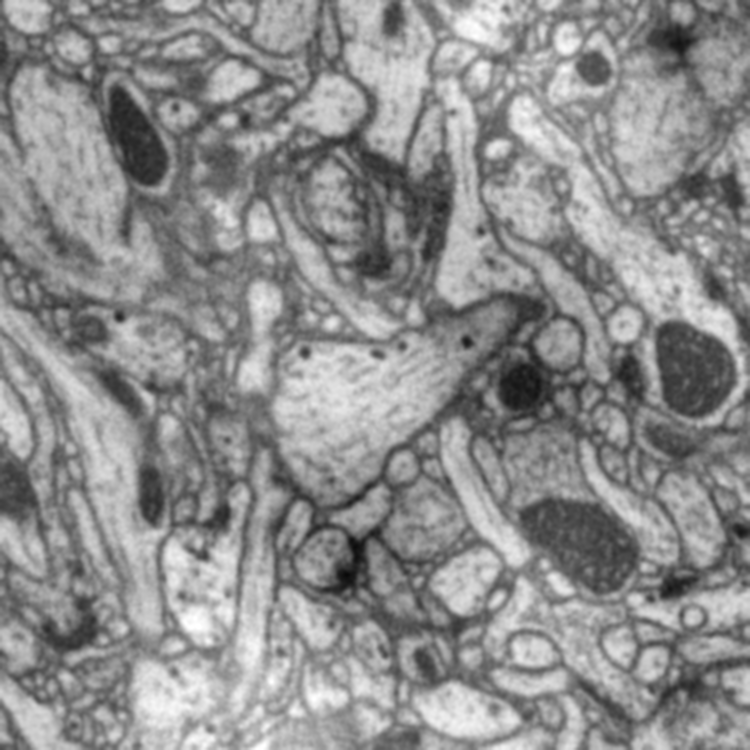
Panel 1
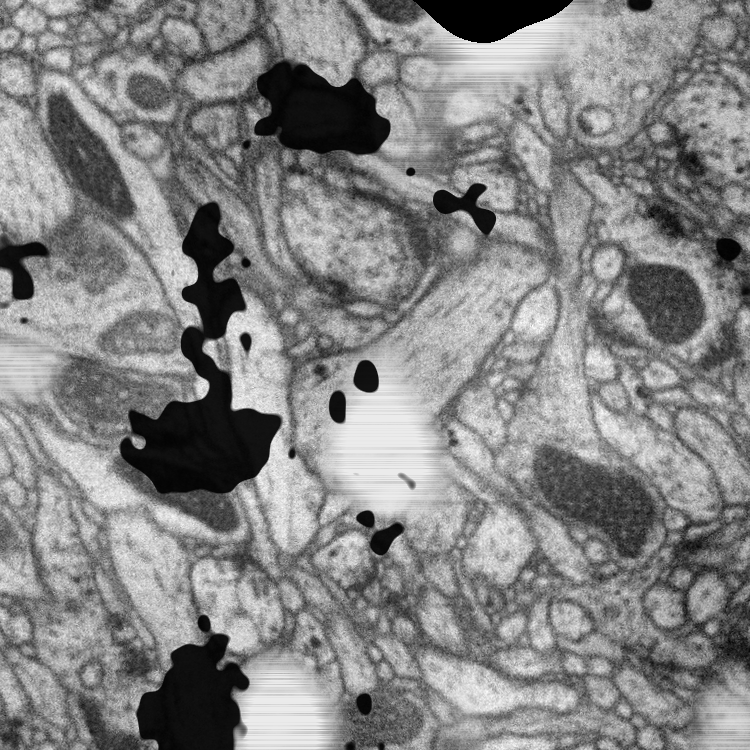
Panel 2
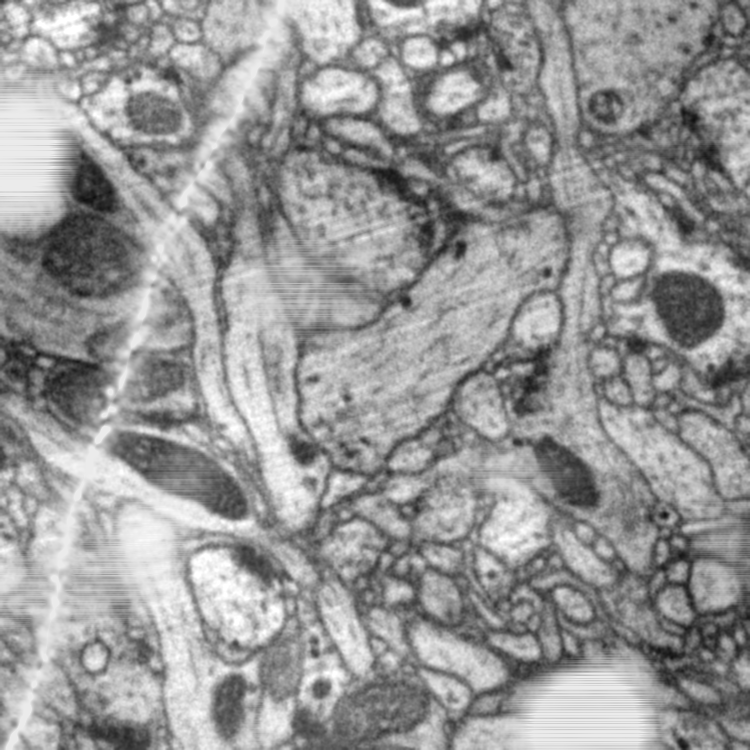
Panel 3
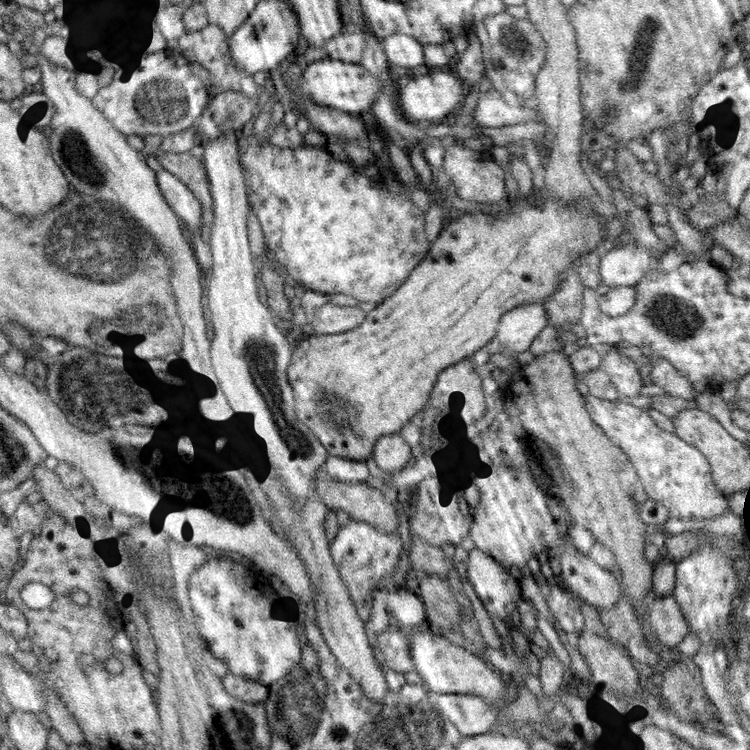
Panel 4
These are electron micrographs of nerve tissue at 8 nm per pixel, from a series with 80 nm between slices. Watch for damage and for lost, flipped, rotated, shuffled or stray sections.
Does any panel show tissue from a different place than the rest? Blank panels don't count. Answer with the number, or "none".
none

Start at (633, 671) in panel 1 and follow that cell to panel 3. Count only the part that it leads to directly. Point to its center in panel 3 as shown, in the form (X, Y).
(715, 587)

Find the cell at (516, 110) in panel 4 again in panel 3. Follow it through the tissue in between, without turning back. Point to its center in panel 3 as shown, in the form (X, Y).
(497, 109)

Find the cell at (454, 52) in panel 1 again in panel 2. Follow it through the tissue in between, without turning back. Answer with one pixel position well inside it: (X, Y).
(380, 66)

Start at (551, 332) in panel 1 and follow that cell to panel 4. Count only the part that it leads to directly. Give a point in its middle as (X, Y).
(518, 326)

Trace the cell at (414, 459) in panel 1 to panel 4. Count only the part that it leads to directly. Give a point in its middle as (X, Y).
(389, 453)

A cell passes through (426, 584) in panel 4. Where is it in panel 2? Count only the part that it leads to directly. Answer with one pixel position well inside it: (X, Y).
(435, 618)

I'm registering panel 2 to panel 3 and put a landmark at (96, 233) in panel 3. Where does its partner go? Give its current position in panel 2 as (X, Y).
(96, 219)

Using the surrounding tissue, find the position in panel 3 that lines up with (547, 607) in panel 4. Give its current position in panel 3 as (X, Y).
(549, 596)

